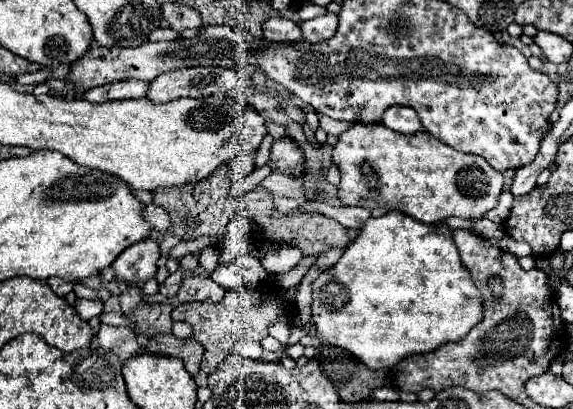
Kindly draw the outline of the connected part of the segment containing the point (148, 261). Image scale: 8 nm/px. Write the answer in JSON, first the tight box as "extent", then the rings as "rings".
{"extent":[112,237,160,285],"rings":[[[146,237],[138,245],[130,245],[112,263],[116,269],[116,279],[132,285],[140,285],[156,275],[156,261],[160,257],[160,247],[156,241]]]}

